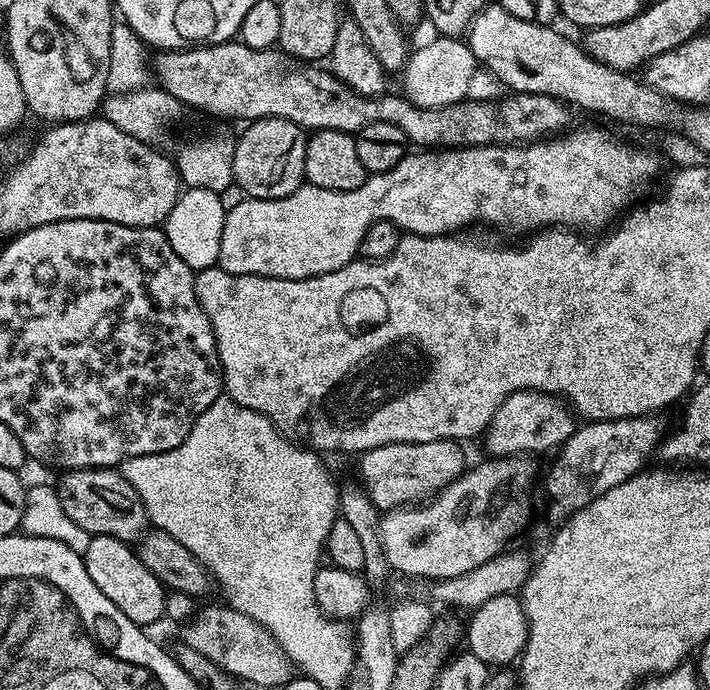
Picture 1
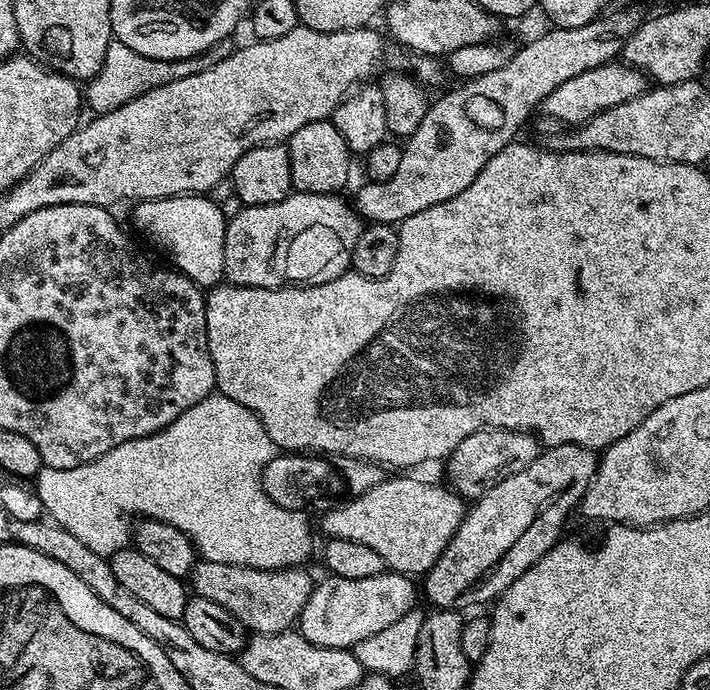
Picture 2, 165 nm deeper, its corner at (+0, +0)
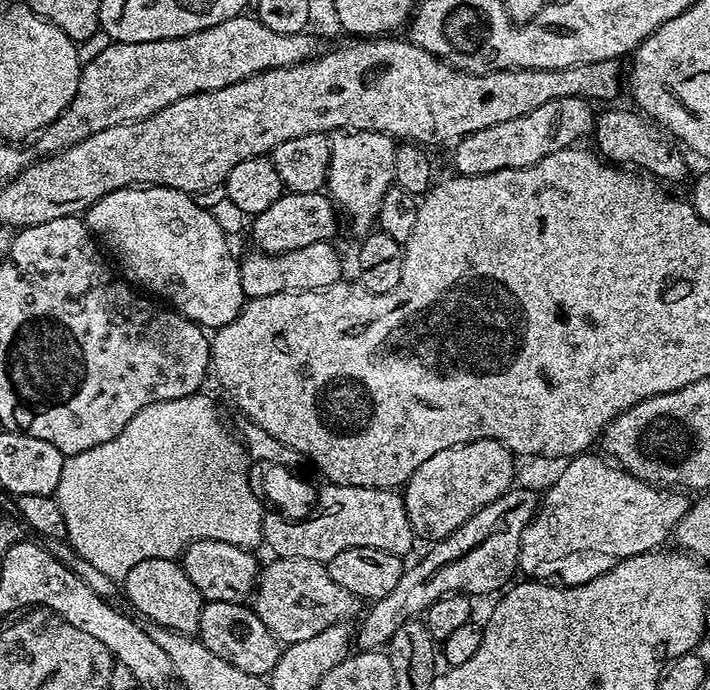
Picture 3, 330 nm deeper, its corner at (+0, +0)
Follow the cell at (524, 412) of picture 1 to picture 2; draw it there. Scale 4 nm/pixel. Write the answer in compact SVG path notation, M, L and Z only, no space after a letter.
M483 428L481 432L470 434L470 438L462 438L458 446L447 457L448 480L459 496L465 501L475 502L498 482L510 478L510 474L518 474L518 470L526 470L534 458L542 451L539 440L530 432L522 432L514 428Z

